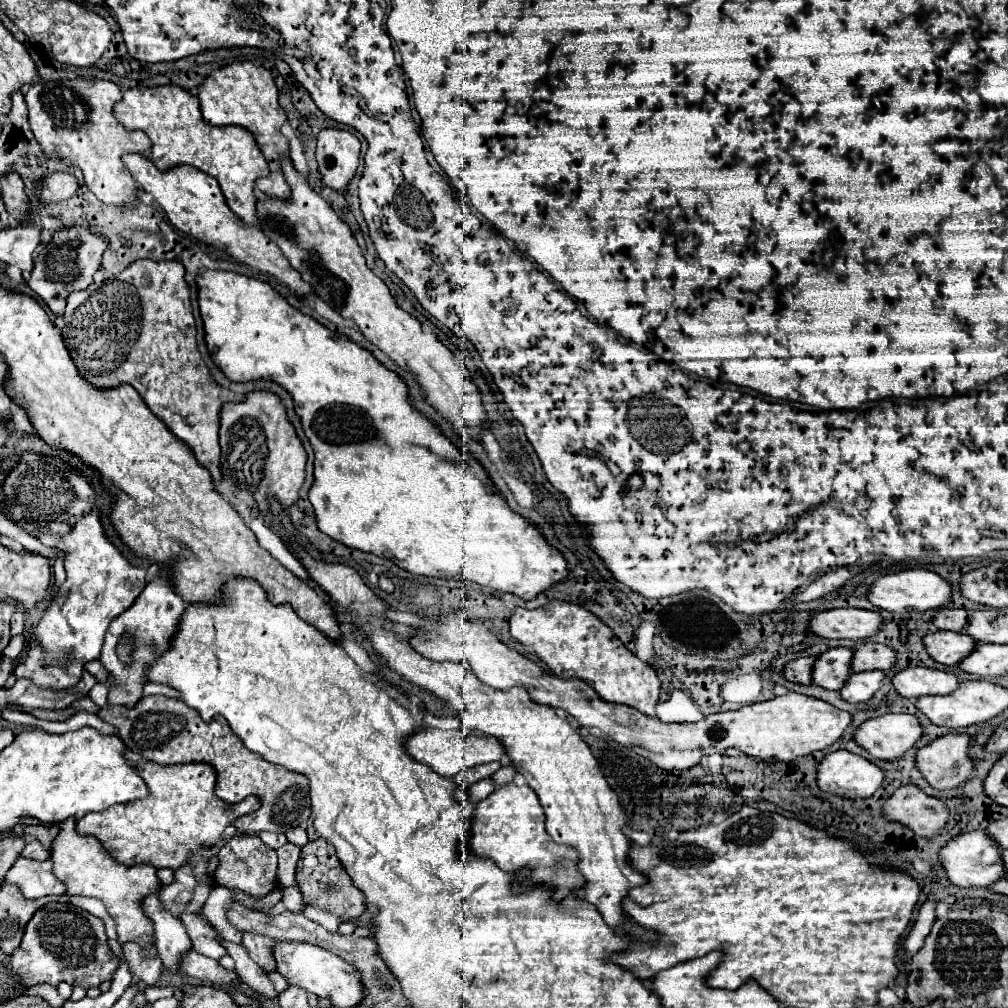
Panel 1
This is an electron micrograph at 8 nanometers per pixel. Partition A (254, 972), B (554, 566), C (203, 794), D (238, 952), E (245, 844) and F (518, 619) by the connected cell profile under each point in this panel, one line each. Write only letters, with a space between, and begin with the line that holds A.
A D
B
C
E
F

